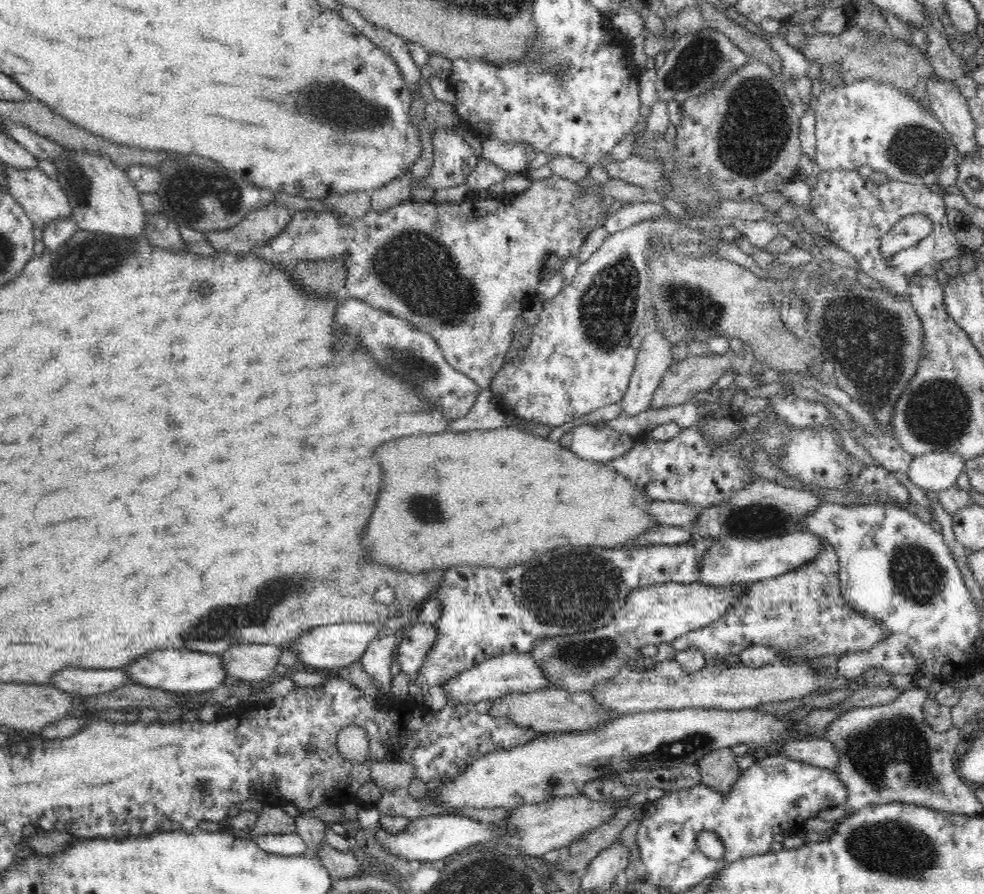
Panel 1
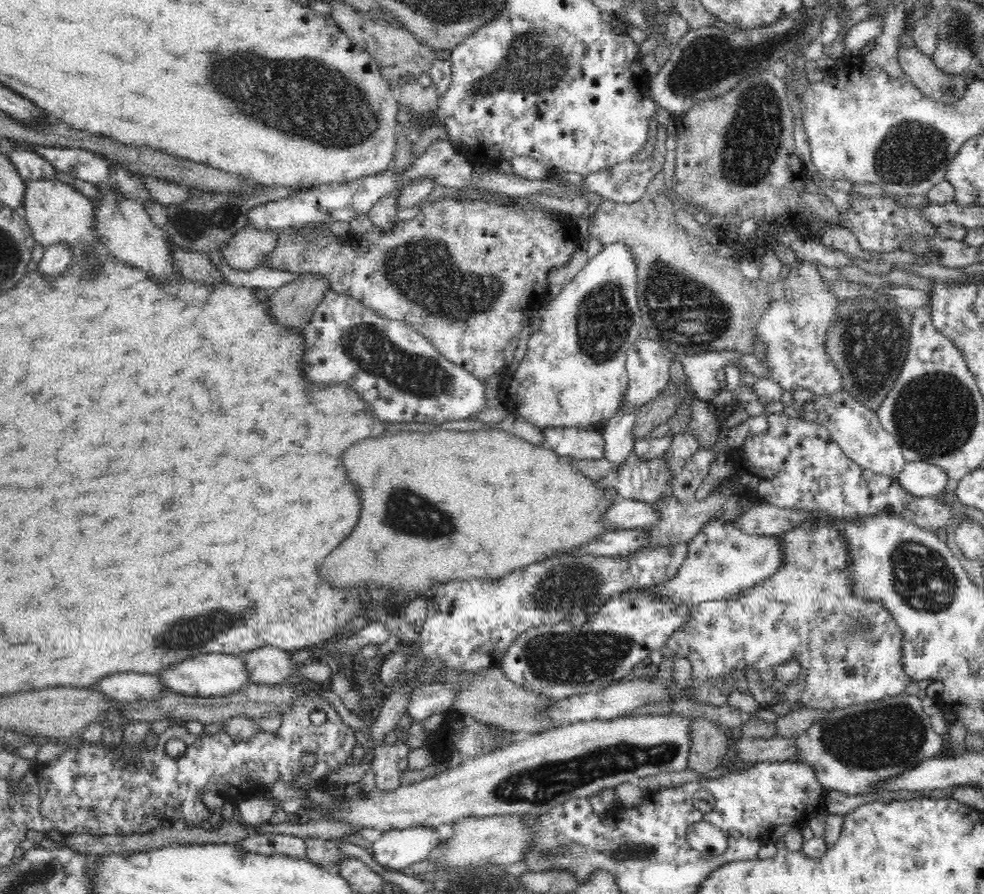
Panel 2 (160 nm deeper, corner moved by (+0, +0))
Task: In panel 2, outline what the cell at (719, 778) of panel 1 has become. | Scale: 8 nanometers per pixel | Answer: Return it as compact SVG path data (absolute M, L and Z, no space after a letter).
M703 717L690 720L690 750L688 767L703 774L724 763L728 736L725 729Z

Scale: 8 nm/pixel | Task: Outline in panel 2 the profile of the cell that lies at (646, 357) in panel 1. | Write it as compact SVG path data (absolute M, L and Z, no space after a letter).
M639 410L620 411L600 428L604 439L604 458L619 469L633 452L632 426Z

